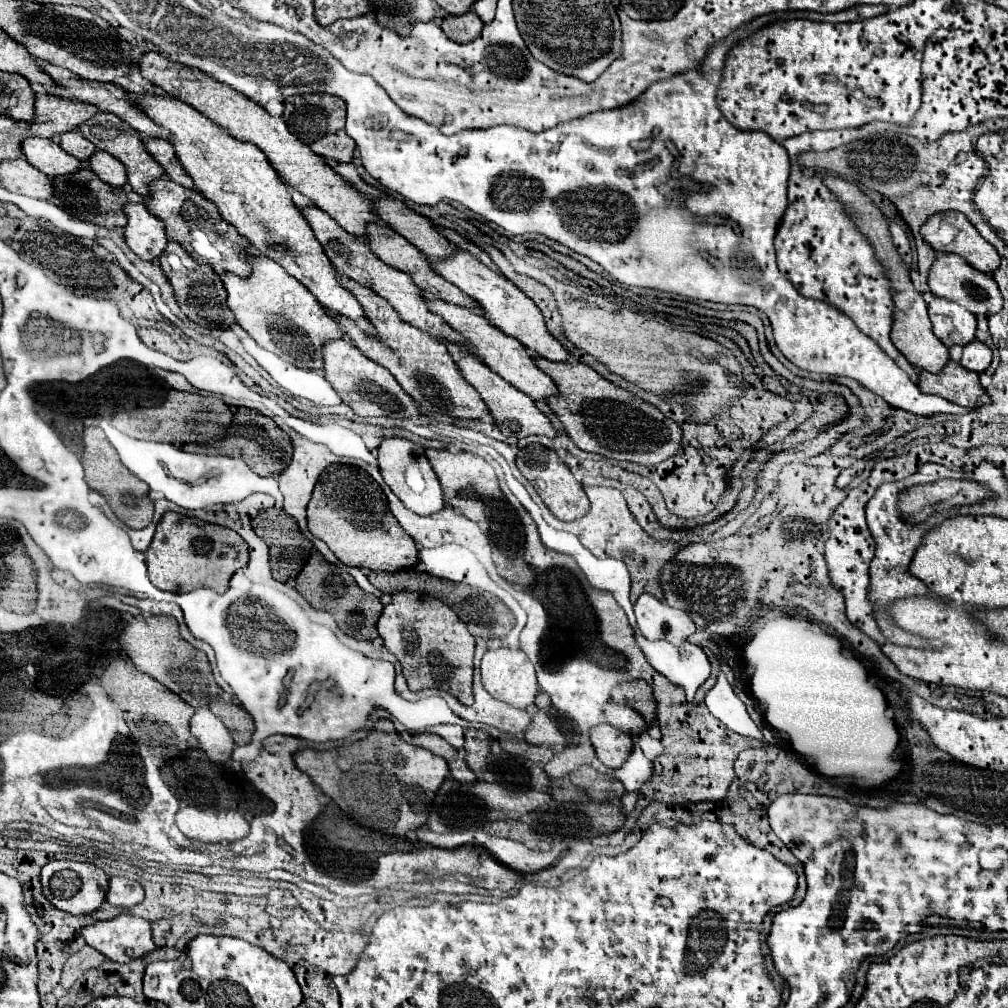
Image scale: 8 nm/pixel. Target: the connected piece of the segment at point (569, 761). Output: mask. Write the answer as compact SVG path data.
M592 744L588 746L574 746L574 748L566 748L558 754L554 754L554 758L544 766L546 774L550 778L564 778L568 776L572 770L590 764L596 758Z

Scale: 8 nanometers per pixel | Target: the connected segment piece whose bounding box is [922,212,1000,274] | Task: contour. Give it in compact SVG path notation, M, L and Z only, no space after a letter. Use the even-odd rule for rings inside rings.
M942 212L942 214L934 214L932 218L928 218L928 222L922 226L922 236L924 240L940 252L948 252L948 254L958 254L962 256L970 266L974 266L976 270L984 272L984 274L992 274L994 270L998 270L1000 266L1000 256L996 252L996 248L986 242L978 230L970 224L970 220L960 214L960 212Z

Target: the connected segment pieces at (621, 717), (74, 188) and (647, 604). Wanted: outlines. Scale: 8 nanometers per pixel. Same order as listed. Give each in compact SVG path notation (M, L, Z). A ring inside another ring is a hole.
M608 702L604 706L604 714L606 714L606 722L630 736L640 736L642 732L646 732L648 724L644 722L644 718L630 706L626 704L616 704L616 702Z
M80 168L74 174L54 178L56 198L64 204L64 208L68 212L72 212L72 216L76 216L84 222L92 222L96 226L106 226L106 228L120 228L120 226L126 226L126 222L128 222L128 218L124 214L124 206L128 204L128 196L124 190L122 192L120 190L122 188L110 186L110 184L106 184L106 188L104 188L104 182L96 174L92 174L90 168ZM120 194L122 194L122 198L120 198Z
M642 594L634 604L640 632L648 640L668 640L674 646L682 646L694 632L692 618L678 608L672 608L652 594Z

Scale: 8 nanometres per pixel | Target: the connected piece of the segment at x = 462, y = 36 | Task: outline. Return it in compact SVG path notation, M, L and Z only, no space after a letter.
M468 10L462 16L454 16L448 14L440 20L440 28L446 32L446 36L458 44L466 44L472 38L476 38L476 34L480 34L484 22L478 18L478 14L474 10Z

